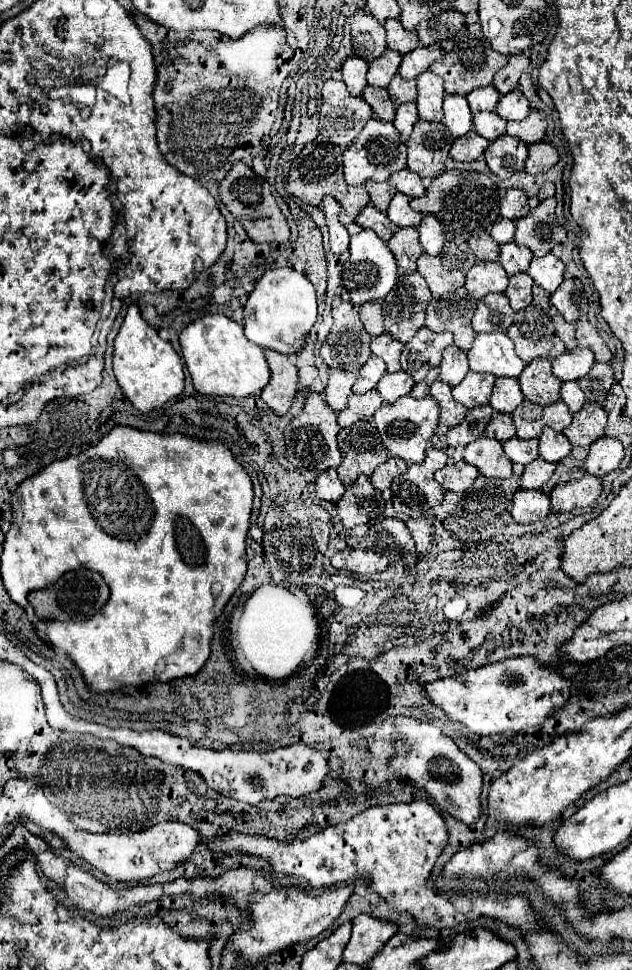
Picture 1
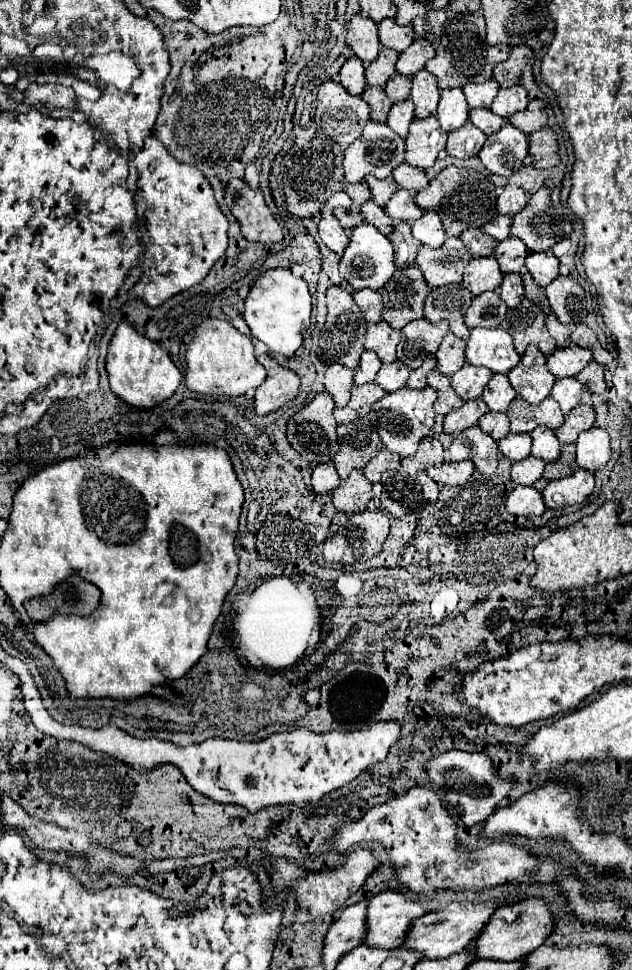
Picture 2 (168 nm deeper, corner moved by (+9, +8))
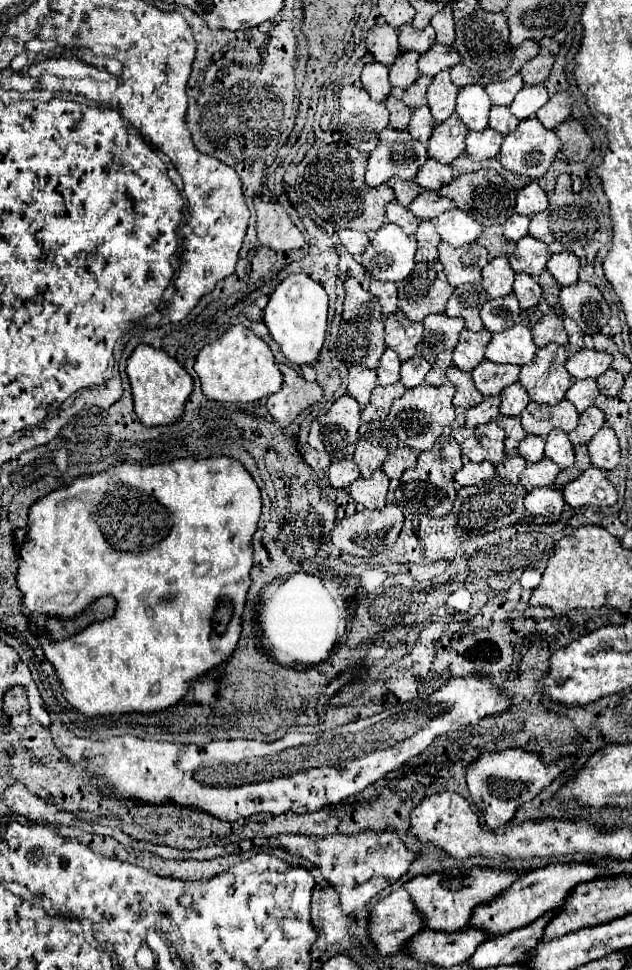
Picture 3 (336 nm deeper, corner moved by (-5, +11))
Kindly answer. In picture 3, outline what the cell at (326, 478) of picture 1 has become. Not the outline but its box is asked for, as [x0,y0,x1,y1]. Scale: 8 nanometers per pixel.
[328,460,360,488]

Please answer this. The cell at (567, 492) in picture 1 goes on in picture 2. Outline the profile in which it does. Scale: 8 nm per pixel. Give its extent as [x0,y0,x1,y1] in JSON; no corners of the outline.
[542,469,594,509]

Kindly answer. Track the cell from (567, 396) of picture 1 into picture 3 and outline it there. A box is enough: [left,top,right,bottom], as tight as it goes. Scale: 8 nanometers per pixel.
[566,378,598,412]

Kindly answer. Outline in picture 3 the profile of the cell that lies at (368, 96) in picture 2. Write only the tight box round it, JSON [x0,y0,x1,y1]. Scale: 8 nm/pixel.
[384,94,412,130]

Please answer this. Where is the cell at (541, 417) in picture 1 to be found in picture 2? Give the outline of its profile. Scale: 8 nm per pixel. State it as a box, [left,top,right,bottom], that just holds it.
[506,397,564,433]

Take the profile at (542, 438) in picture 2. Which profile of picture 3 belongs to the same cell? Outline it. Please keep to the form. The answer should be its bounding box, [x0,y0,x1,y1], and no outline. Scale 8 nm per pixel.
[546,430,574,468]

